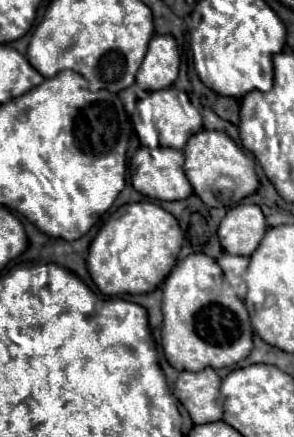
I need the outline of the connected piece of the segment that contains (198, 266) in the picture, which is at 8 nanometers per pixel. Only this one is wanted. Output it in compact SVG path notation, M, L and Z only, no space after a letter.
M193 253L179 261L163 283L163 351L171 367L179 371L201 371L205 367L229 367L243 361L253 349L253 327L245 303L223 279L223 271L215 259L205 253Z

